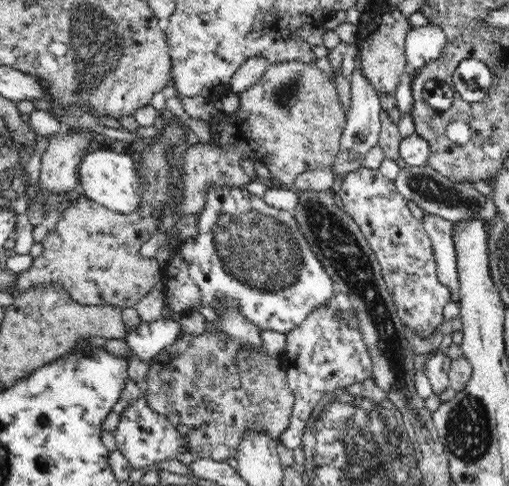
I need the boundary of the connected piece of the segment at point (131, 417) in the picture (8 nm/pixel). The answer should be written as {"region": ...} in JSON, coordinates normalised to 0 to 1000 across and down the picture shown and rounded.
{"region":[[[283,813],[259,835],[251,835],[244,850],[236,850],[236,866],[232,879],[220,889],[230,926],[234,926],[250,944],[261,965],[281,963],[287,967],[291,959],[299,959],[318,947],[338,947],[348,934],[369,928],[369,918],[361,909],[365,895],[350,889],[350,883],[338,874],[330,874],[330,866],[322,858],[303,850],[299,840],[291,835]]]}

